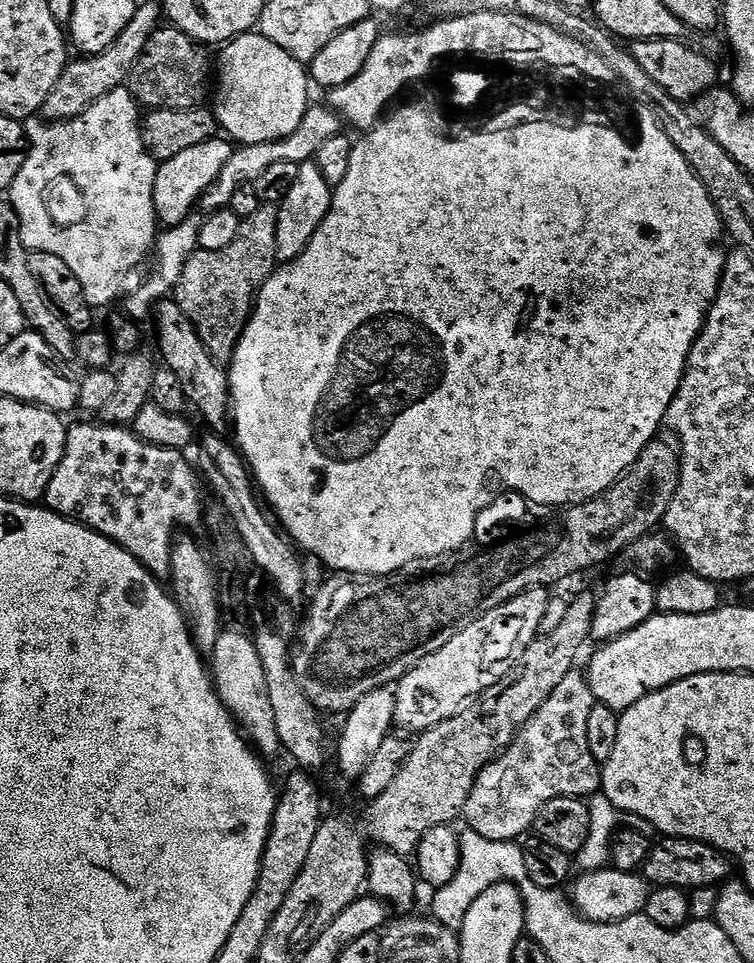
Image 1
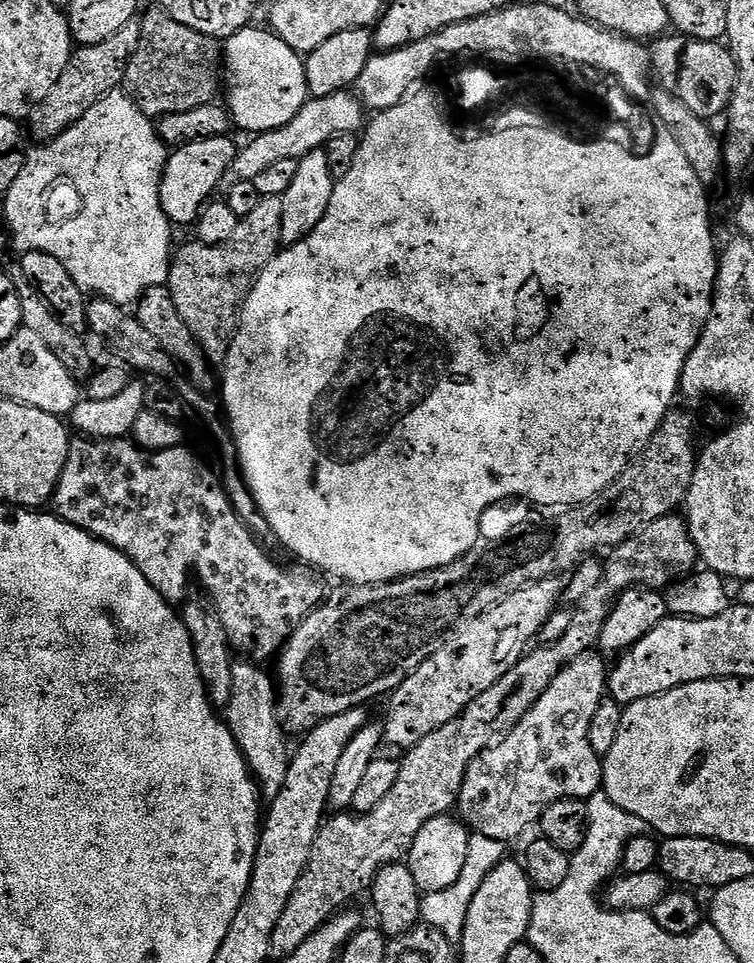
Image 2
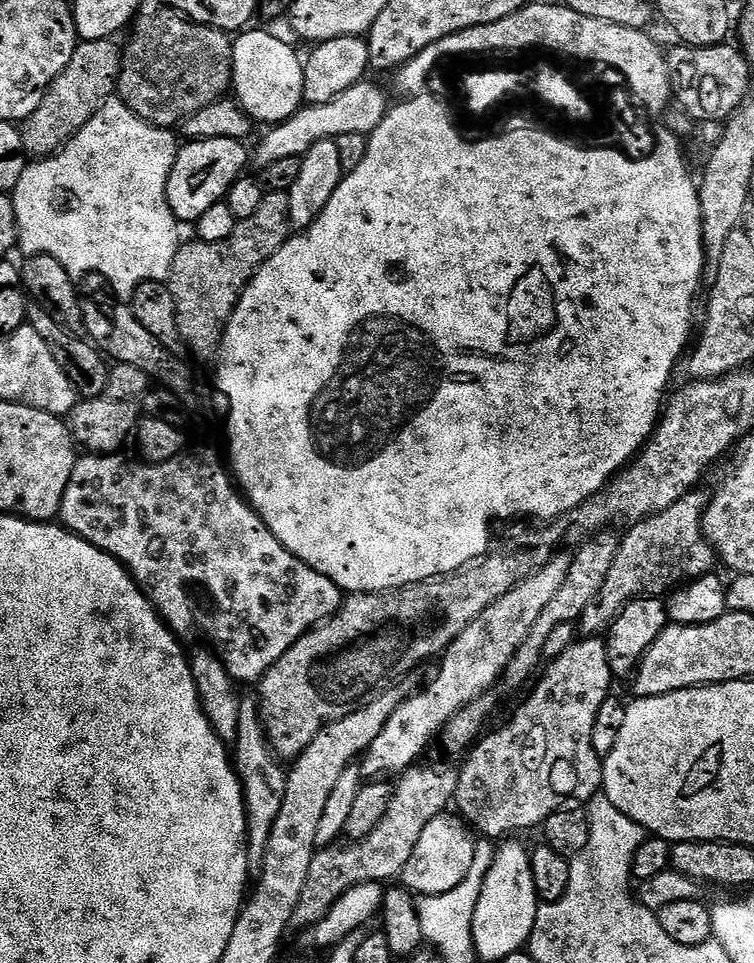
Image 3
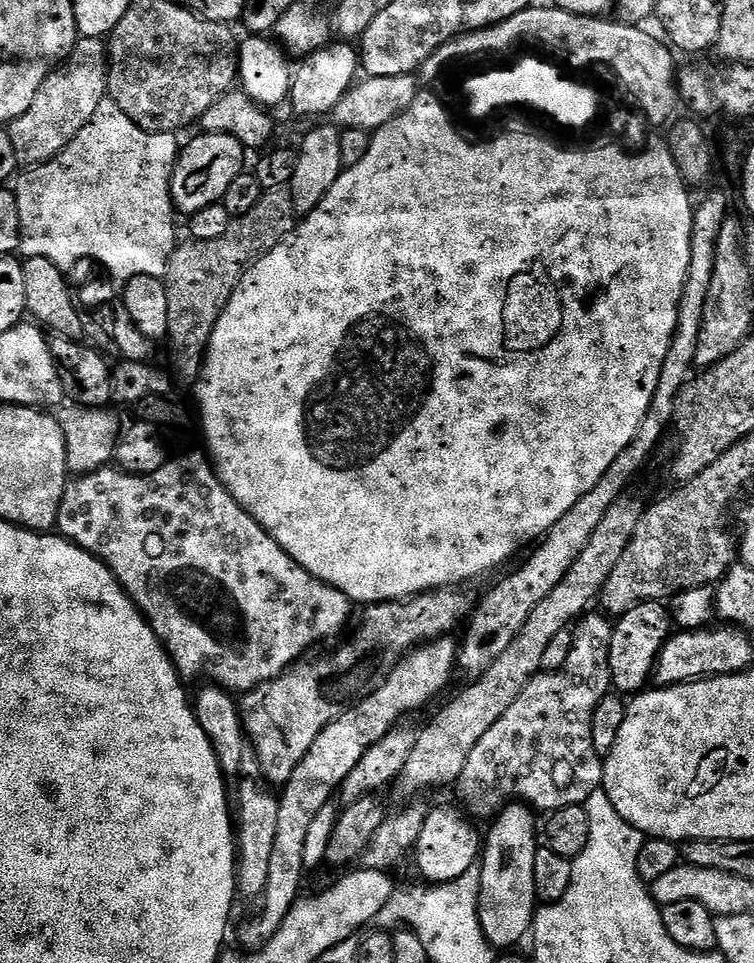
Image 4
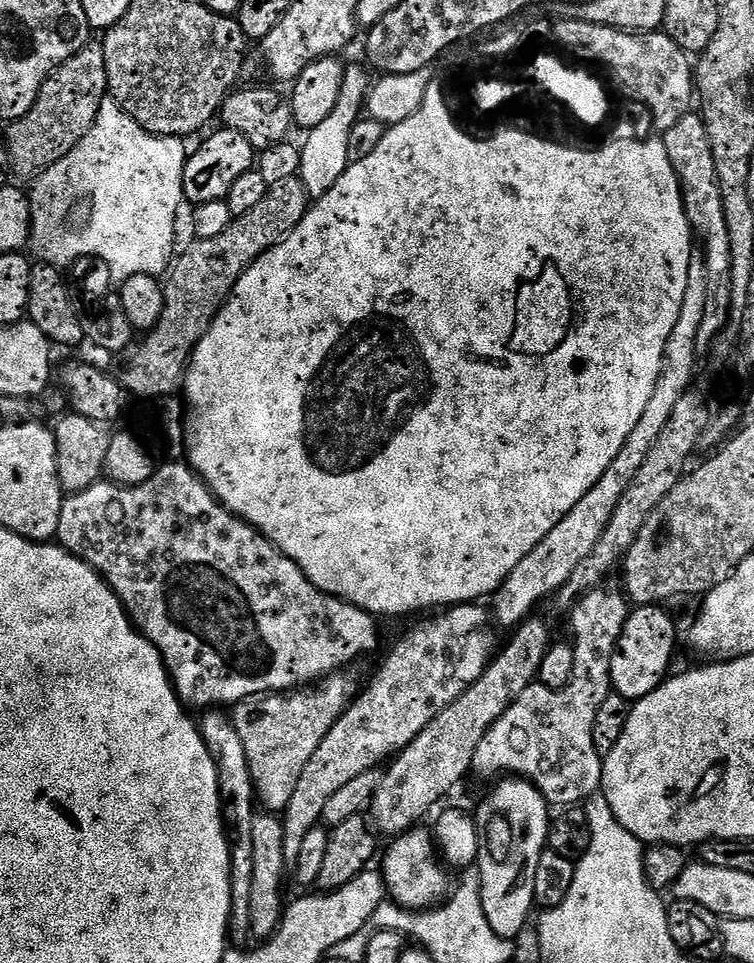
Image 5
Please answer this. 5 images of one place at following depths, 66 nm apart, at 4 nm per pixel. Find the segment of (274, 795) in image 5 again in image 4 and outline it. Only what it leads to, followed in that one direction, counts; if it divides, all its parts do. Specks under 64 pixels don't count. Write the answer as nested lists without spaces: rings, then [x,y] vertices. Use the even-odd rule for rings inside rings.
[[[460,586],[437,588],[434,592],[411,596],[409,600],[391,600],[367,605],[363,609],[364,617],[361,618],[352,640],[345,639],[340,642],[345,644],[337,643],[337,648],[325,656],[312,654],[307,658],[301,658],[278,678],[243,693],[239,705],[244,735],[248,738],[251,751],[260,764],[264,778],[274,786],[288,785],[294,770],[298,770],[298,764],[302,762],[302,758],[306,758],[310,746],[314,746],[314,738],[318,738],[318,734],[322,734],[322,730],[326,730],[330,722],[334,722],[339,716],[346,714],[346,710],[374,694],[374,690],[378,690],[378,686],[382,686],[382,682],[390,678],[394,666],[398,666],[398,662],[413,648],[427,641],[437,640],[439,636],[455,633],[455,628],[469,619],[474,608],[474,600],[472,604],[471,598],[464,591],[465,589]]]

